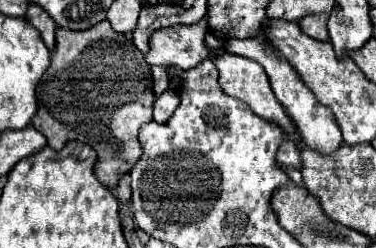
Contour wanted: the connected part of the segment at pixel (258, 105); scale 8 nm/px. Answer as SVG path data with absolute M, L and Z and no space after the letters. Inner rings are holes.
M223 50L223 52L217 52L211 60L213 60L213 64L215 64L217 70L219 70L219 86L221 86L229 96L247 102L247 104L251 106L251 110L253 110L257 116L261 116L261 118L265 118L265 120L277 122L277 124L289 134L289 138L299 144L299 136L297 136L297 132L295 132L295 126L293 126L291 118L287 116L287 112L285 112L285 110L281 108L281 104L277 102L277 98L275 98L271 86L269 86L269 78L267 78L267 74L265 74L265 70L263 70L261 64L253 62L251 58L243 58L243 56L225 52L225 50Z

